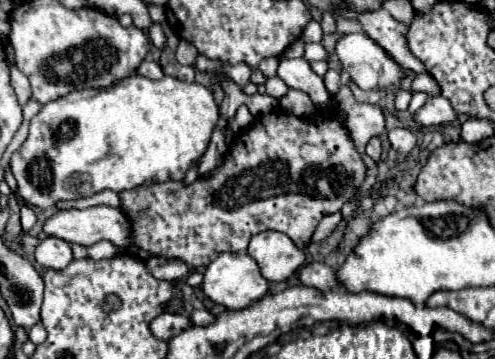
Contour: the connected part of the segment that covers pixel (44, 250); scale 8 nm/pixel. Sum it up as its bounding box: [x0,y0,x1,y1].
[35,236,71,270]

